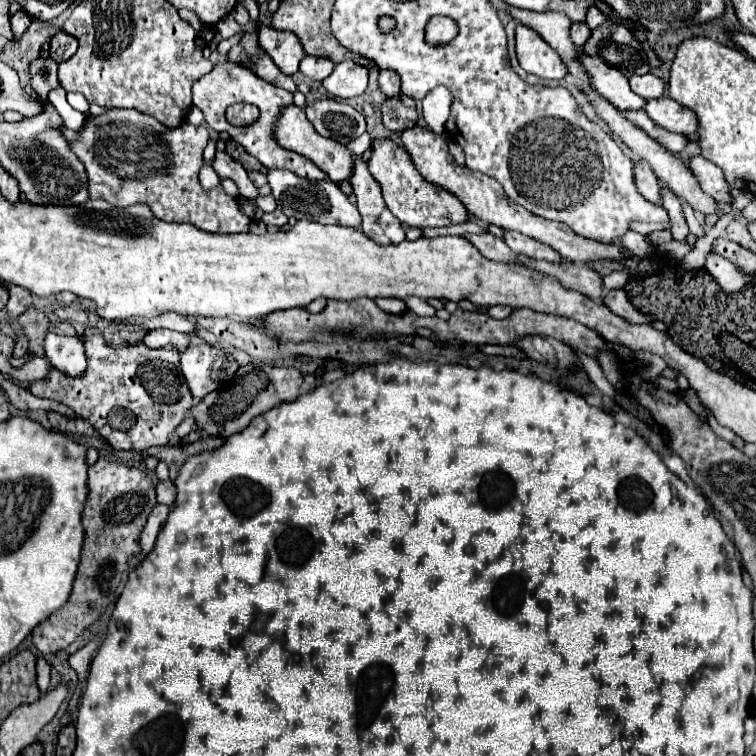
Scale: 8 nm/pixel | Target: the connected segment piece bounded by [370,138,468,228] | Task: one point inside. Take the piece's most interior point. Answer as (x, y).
(415, 202)

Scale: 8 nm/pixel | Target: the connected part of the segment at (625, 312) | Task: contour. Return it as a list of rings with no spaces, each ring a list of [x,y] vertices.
[[[620,288],[610,290],[610,292],[604,296],[604,306],[608,306],[614,314],[622,316],[624,320],[628,320],[628,322],[632,322],[632,324],[650,324],[650,322],[652,322],[650,316],[638,312],[638,310],[630,304],[626,292],[620,290]]]

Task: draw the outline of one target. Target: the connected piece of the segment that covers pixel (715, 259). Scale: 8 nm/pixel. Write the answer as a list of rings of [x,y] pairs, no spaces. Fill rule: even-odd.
[[[708,252],[706,256],[706,268],[712,276],[716,276],[714,280],[720,284],[720,288],[724,292],[736,292],[740,286],[750,284],[750,276],[744,276],[728,258]]]

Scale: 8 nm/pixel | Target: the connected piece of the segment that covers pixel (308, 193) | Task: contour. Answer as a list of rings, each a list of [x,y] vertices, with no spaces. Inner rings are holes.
[[[270,170],[268,172],[268,184],[272,188],[272,196],[278,202],[278,210],[282,210],[286,216],[294,218],[306,218],[306,220],[316,220],[320,224],[338,224],[338,226],[360,226],[360,212],[346,194],[338,188],[336,182],[324,178],[324,180],[304,180],[296,176],[294,172],[288,170]]]

